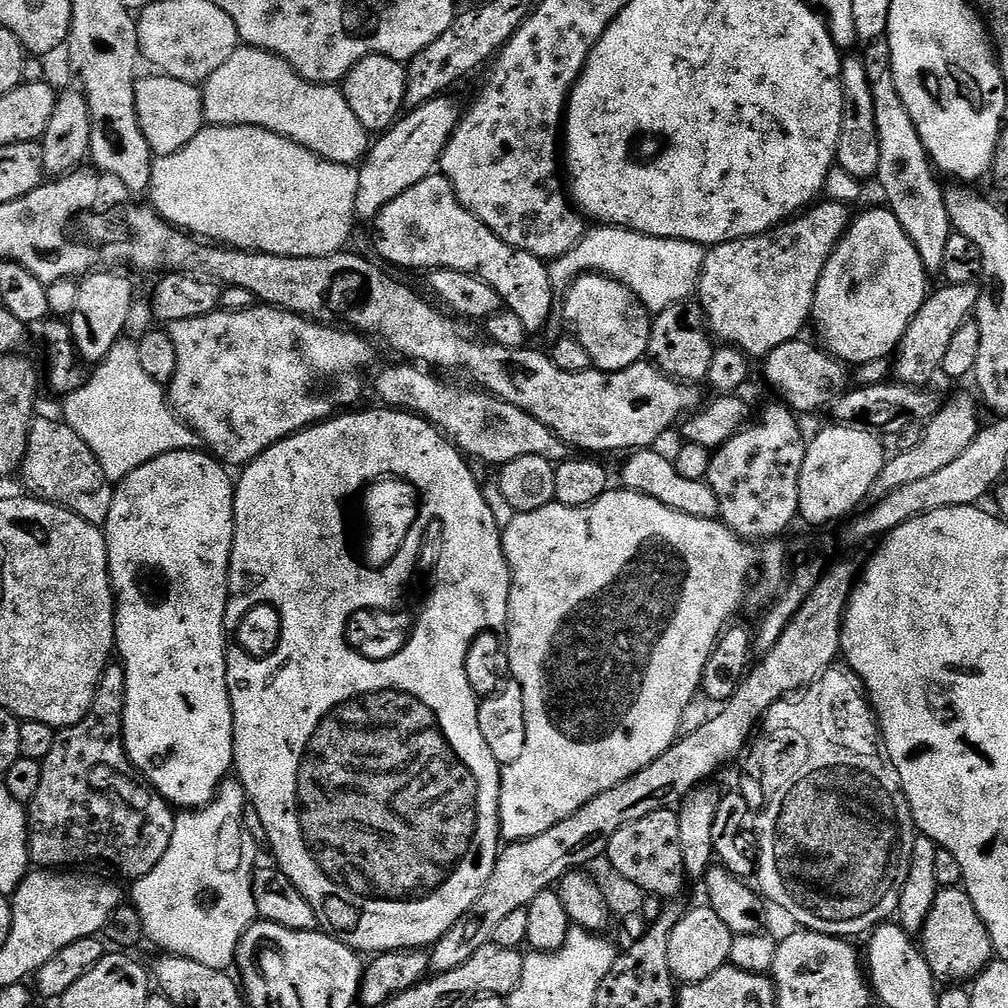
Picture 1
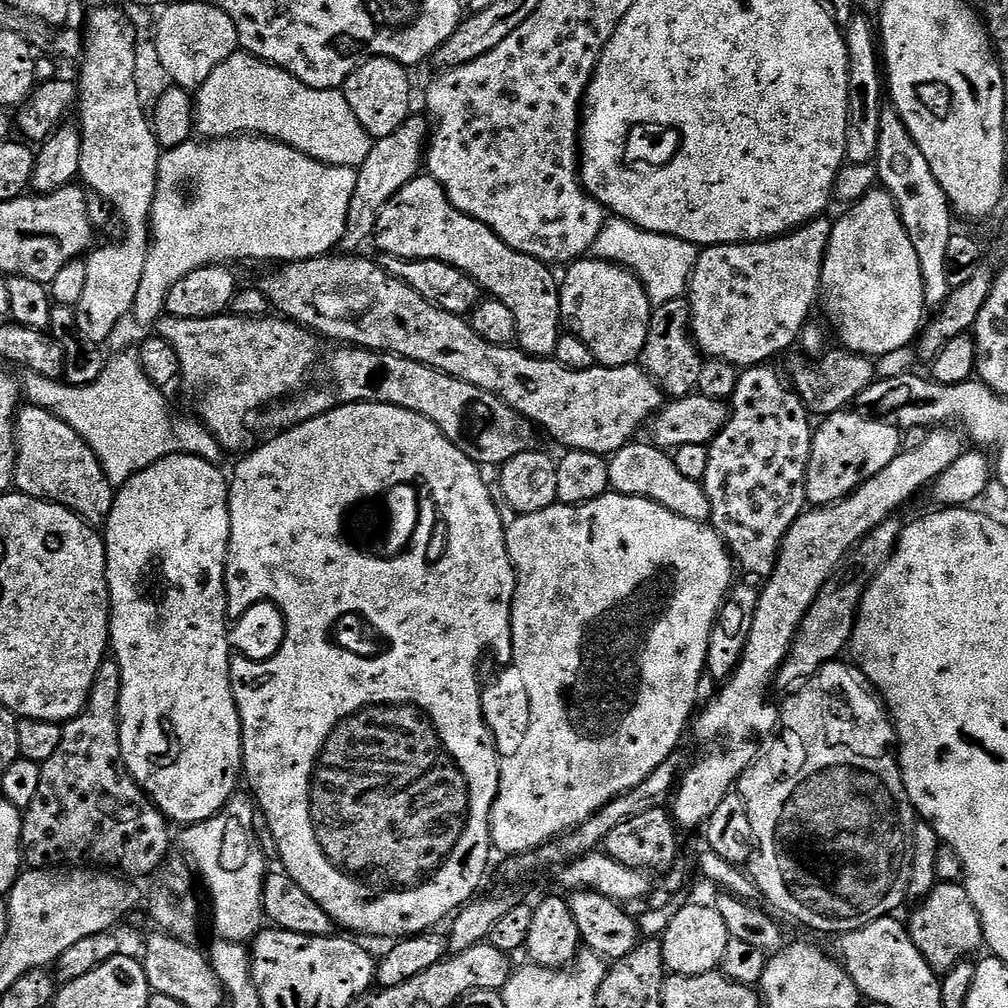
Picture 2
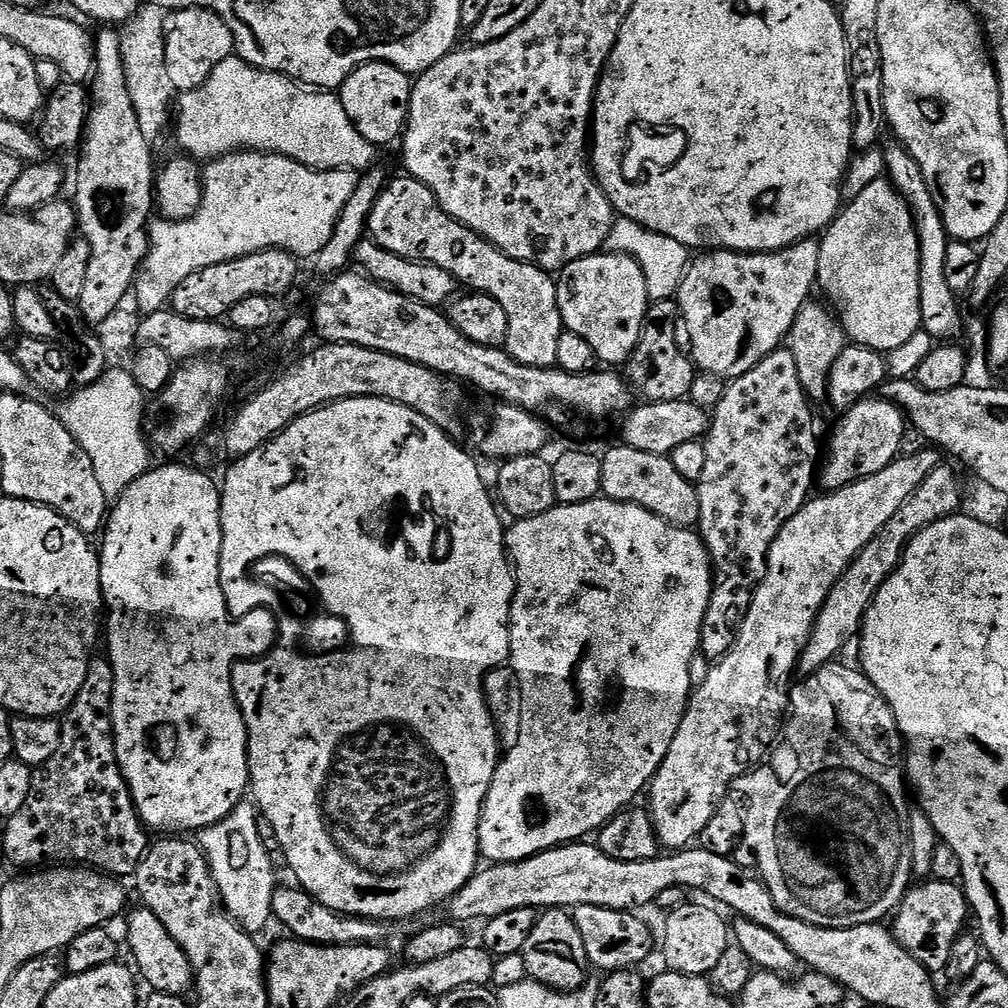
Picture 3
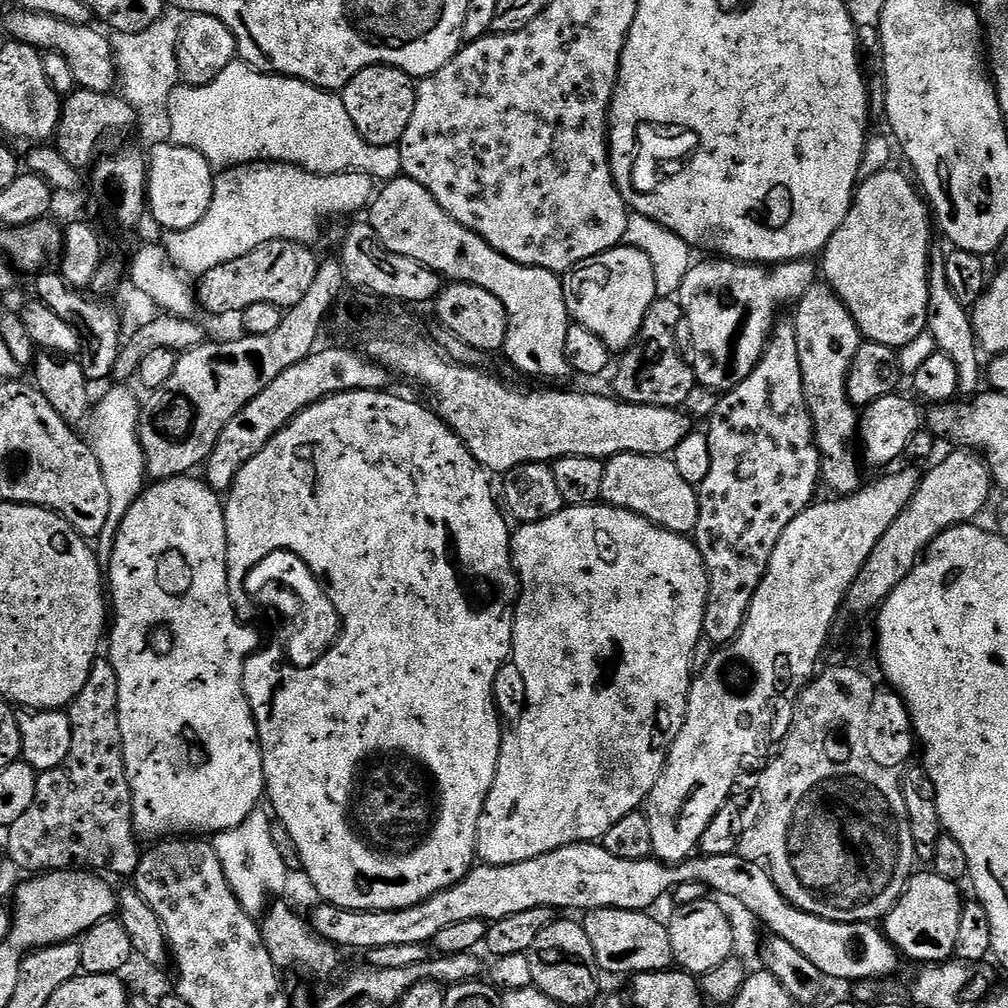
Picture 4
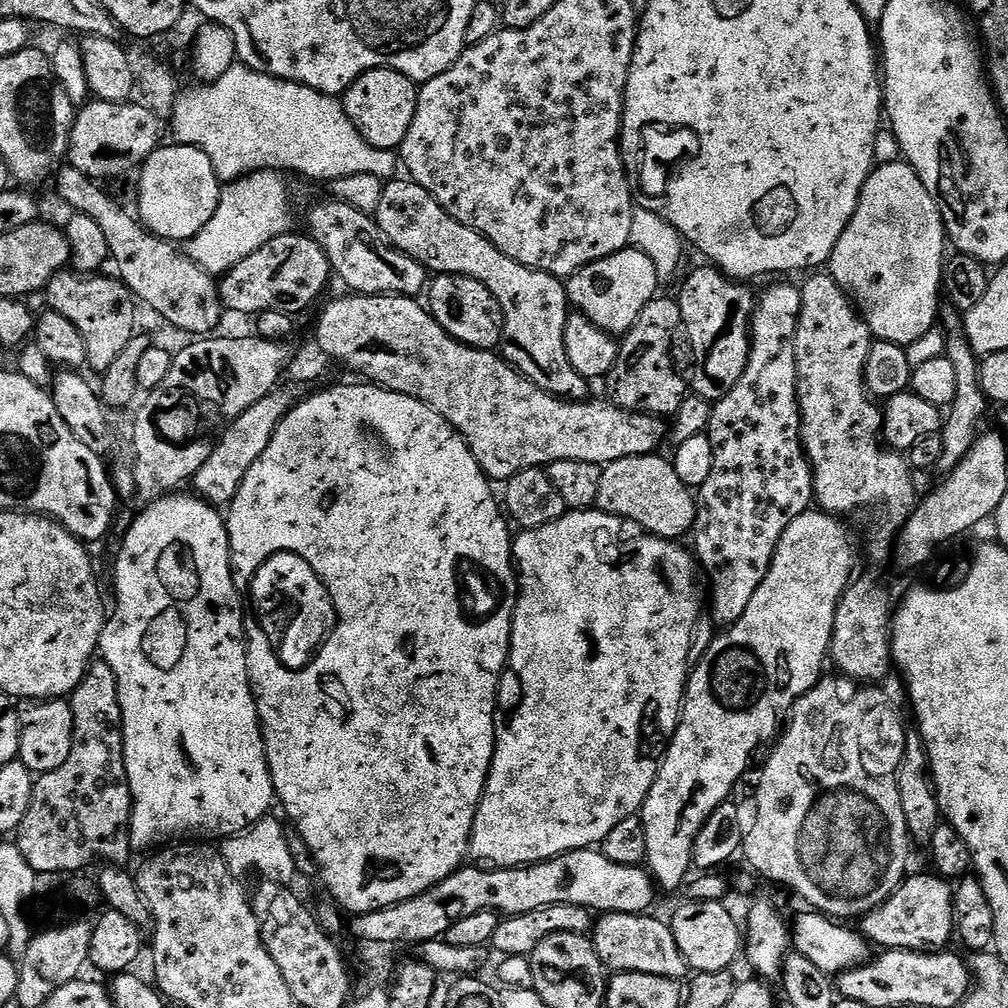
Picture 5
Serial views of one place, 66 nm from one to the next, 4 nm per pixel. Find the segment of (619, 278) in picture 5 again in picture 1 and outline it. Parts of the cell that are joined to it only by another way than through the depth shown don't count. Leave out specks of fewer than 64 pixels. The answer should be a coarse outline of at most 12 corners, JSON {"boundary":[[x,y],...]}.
{"boundary":[[598,272],[563,293],[565,325],[592,368],[648,355],[653,317]]}

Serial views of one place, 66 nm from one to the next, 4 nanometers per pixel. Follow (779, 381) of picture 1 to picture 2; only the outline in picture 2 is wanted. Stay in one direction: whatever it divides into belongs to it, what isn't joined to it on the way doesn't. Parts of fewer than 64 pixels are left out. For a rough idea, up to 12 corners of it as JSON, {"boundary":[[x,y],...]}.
{"boundary":[[825,351],[788,364],[813,417],[859,401],[878,379],[869,357]]}

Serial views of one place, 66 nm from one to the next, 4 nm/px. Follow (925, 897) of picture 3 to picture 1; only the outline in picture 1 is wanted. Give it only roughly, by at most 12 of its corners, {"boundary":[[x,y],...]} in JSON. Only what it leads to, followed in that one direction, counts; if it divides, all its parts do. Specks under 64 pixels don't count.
{"boundary":[[962,888],[940,890],[921,932],[944,984],[976,979],[995,955]]}

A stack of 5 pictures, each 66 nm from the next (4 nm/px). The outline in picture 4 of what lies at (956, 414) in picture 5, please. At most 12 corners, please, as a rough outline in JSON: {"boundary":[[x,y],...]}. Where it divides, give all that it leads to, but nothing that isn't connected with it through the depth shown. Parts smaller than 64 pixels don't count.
{"boundary":[[943,251],[928,265],[928,326],[958,366],[959,395],[981,391],[982,353],[969,305],[946,279]]}

